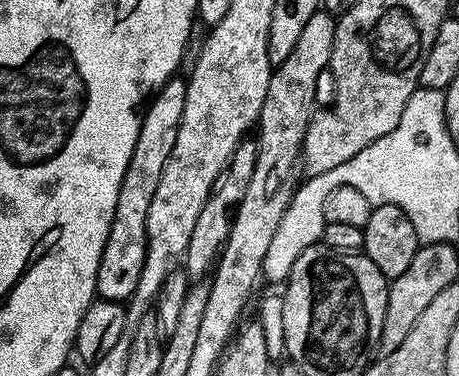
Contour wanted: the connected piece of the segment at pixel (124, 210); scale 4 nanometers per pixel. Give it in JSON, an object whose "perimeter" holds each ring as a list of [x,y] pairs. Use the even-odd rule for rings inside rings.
{"perimeter":[[[186,77],[171,78],[142,111],[141,132],[137,136],[137,145],[133,148],[129,168],[125,168],[121,192],[117,192],[117,208],[113,224],[109,228],[109,240],[105,240],[101,264],[97,268],[95,293],[104,302],[126,303],[137,288],[137,280],[141,280],[141,268],[145,268],[147,251],[149,204],[153,204],[153,192],[157,192],[161,172],[165,172],[165,164],[173,152],[173,144],[177,144],[177,128],[181,124],[181,112],[185,112],[187,83]]]}

